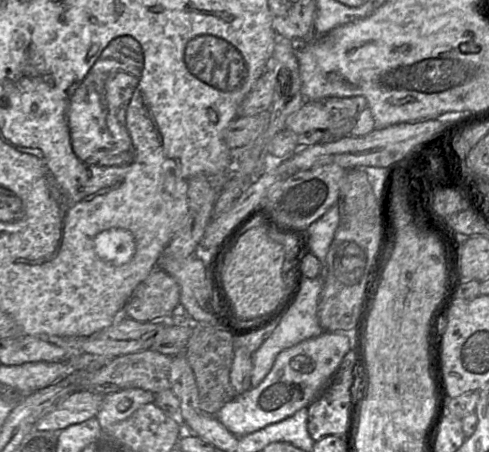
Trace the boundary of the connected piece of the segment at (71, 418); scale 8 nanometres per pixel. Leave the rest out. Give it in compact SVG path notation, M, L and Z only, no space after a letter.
M76 391L35 424L35 430L60 432L71 425L95 418L102 404L103 395L90 391Z

